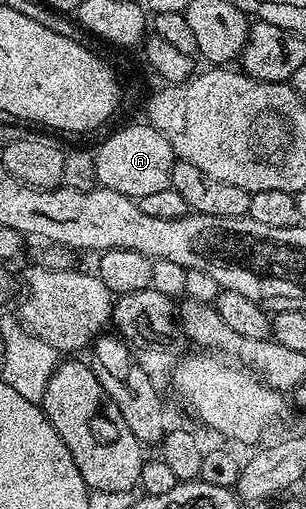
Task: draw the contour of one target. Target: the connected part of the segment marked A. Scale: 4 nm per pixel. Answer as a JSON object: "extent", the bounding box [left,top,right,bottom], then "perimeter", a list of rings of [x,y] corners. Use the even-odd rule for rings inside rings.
{"extent":[94,122,177,201],"perimeter":[[[147,122],[128,124],[117,132],[112,132],[97,148],[94,148],[98,166],[98,185],[109,188],[123,196],[131,196],[140,201],[146,194],[166,190],[172,186],[172,171],[177,159],[170,142],[158,129]]]}

